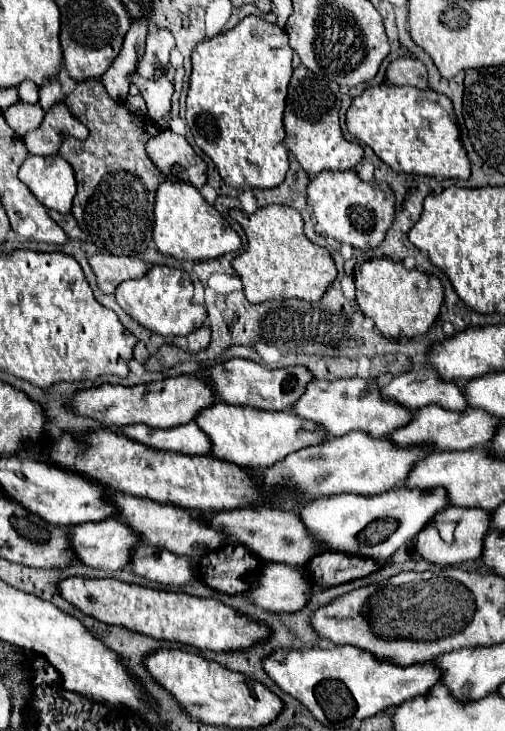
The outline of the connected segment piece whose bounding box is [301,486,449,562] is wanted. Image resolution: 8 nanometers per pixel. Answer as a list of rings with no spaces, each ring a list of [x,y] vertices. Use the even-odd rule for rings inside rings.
[[[405,486],[387,490],[385,494],[373,494],[373,496],[361,496],[361,494],[335,494],[329,498],[317,498],[315,502],[309,502],[301,508],[301,518],[309,532],[325,546],[327,550],[337,550],[345,554],[353,554],[355,548],[361,548],[361,554],[367,558],[377,558],[377,560],[389,560],[402,545],[412,541],[425,524],[443,508],[449,506],[449,496],[445,488],[435,488],[435,490],[411,490]],[[381,518],[395,518],[399,520],[399,528],[395,530],[386,541],[378,544],[367,544],[359,540],[359,532],[371,524],[373,520]]]

